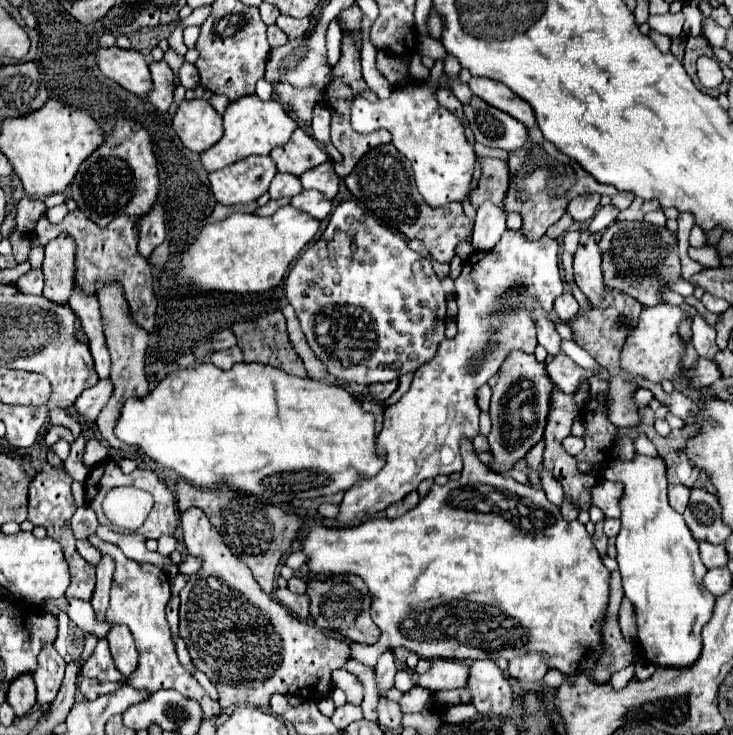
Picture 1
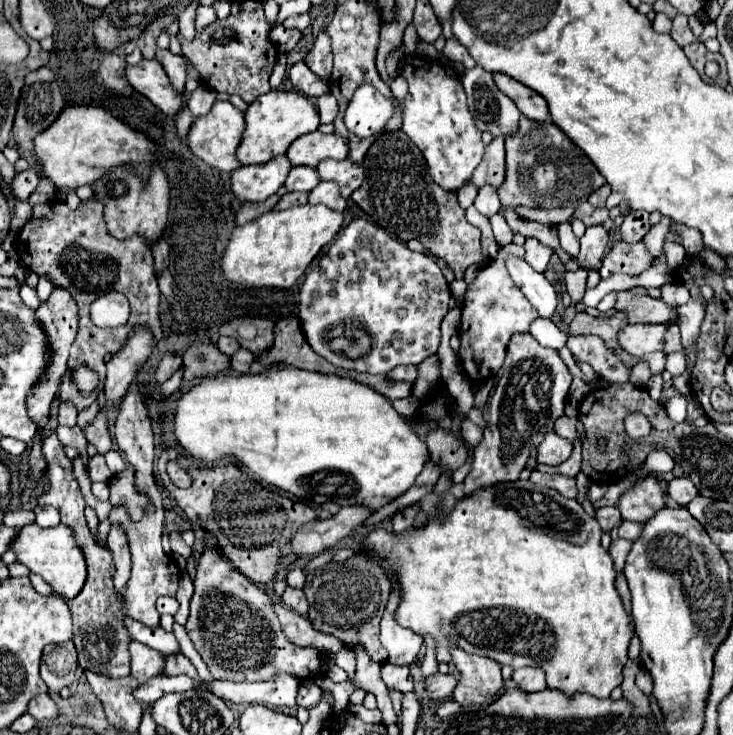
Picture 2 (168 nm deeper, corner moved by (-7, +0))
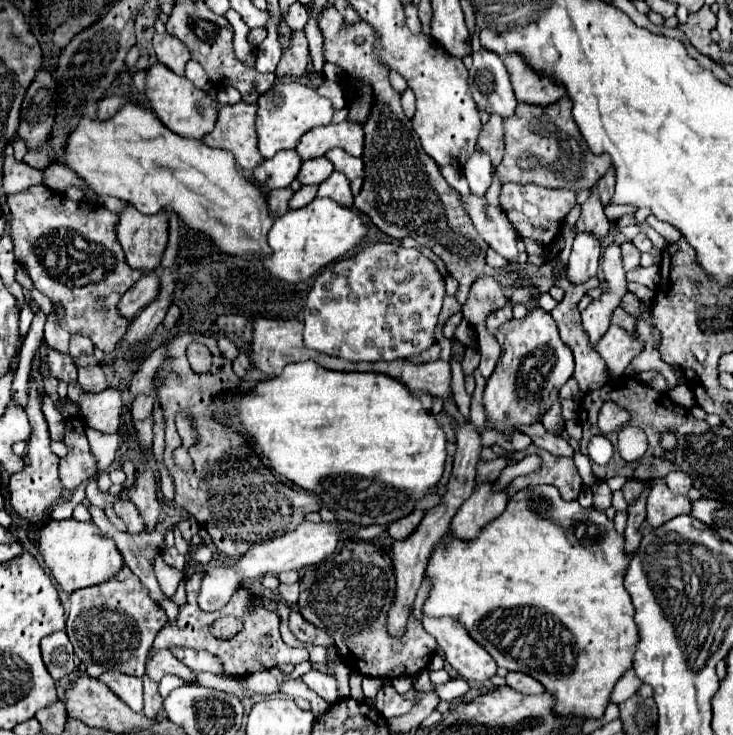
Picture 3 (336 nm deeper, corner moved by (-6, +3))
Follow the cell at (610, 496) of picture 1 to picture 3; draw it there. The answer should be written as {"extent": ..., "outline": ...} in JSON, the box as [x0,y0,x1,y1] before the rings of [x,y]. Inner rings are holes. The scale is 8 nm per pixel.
{"extent":[647,480,691,526],"outline":[[[655,480],[653,488],[647,498],[647,522],[651,526],[661,526],[675,516],[689,514],[691,512],[691,500],[685,494],[673,494],[665,480]]]}

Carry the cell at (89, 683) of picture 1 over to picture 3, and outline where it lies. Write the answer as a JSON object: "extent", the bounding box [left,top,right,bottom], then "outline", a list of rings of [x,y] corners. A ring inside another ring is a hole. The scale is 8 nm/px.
{"extent":[99,672,143,712],"outline":[[[105,672],[103,676],[99,676],[115,694],[119,694],[125,704],[135,710],[141,712],[143,710],[143,682],[141,678],[135,676],[127,676],[123,672]]]}

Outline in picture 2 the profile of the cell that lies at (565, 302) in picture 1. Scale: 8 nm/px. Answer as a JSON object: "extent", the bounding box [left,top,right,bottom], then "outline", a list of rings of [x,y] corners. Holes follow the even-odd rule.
{"extent":[564,269,588,303],"outline":[[[578,269],[574,273],[568,271],[564,275],[564,285],[566,285],[566,291],[568,291],[572,303],[580,303],[582,301],[584,291],[586,291],[586,287],[584,287],[586,285],[586,277],[588,277],[588,273],[582,271],[582,269]]]}

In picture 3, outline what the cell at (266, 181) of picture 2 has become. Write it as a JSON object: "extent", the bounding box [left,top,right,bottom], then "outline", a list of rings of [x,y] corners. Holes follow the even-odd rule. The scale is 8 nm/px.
{"extent":[253,150,303,190],"outline":[[[295,150],[277,152],[273,158],[265,160],[263,164],[259,164],[259,168],[255,168],[253,178],[265,190],[285,188],[297,178],[301,164],[303,164],[303,160]]]}

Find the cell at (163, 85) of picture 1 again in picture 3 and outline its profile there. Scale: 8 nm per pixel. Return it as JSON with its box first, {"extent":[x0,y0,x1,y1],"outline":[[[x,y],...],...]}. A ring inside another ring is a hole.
{"extent":[153,32,191,74],"outline":[[[169,32],[155,34],[153,36],[153,48],[157,52],[159,62],[163,62],[163,66],[173,70],[175,74],[185,72],[185,64],[189,62],[191,56],[189,56],[187,46],[177,36],[173,36]]]}

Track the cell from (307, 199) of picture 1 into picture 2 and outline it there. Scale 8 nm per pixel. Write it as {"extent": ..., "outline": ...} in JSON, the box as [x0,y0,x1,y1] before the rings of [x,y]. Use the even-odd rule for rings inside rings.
{"extent":[308,181,346,211],"outline":[[[322,181],[318,183],[312,193],[308,195],[308,203],[310,205],[316,205],[316,203],[322,203],[326,207],[332,207],[334,211],[344,211],[346,209],[346,199],[340,197],[340,191],[336,187],[336,183],[332,181]]]}

